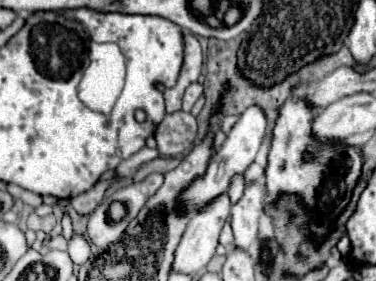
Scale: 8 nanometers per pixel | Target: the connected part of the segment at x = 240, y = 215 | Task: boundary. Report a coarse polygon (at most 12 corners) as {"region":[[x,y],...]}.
{"region":[[264,184],[246,186],[232,206],[236,248],[254,252]]}

